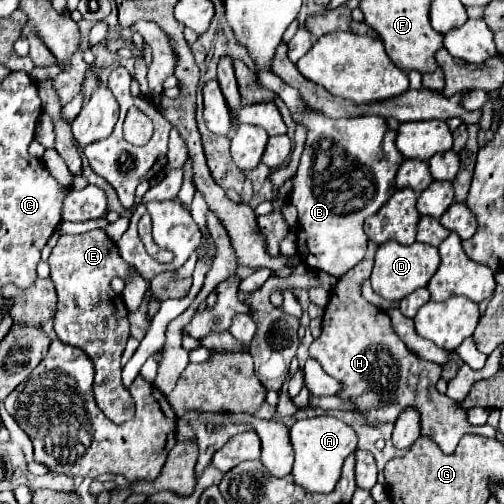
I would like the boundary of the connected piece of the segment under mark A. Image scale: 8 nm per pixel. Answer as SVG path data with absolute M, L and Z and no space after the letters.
M315 416L315 418L297 420L291 426L289 434L291 434L293 452L295 452L295 464L293 464L295 482L301 488L315 494L331 492L339 480L343 460L357 448L357 436L353 428L333 416Z

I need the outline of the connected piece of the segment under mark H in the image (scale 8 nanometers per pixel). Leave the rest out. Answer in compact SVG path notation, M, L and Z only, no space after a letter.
M361 260L353 270L349 270L341 282L337 284L337 288L331 294L331 300L325 308L325 316L323 316L323 332L317 340L313 340L311 348L309 348L309 356L315 358L321 368L333 376L339 384L341 390L337 392L337 396L343 402L351 402L355 404L355 412L365 418L367 426L379 426L379 424L391 424L397 420L399 412L407 406L415 406L421 412L421 426L423 426L423 434L431 434L433 440L439 444L439 448L445 454L451 454L459 442L459 438L463 434L481 434L487 438L495 438L497 436L497 428L483 424L483 426L475 426L467 420L467 410L463 410L459 404L455 404L451 398L447 398L445 394L441 394L435 384L439 380L441 374L441 366L435 362L427 362L419 356L415 356L395 334L395 330L391 328L391 320L389 316L375 308L373 304L369 304L367 300L363 300L361 290L359 290L359 280L369 278L373 268L373 260Z

